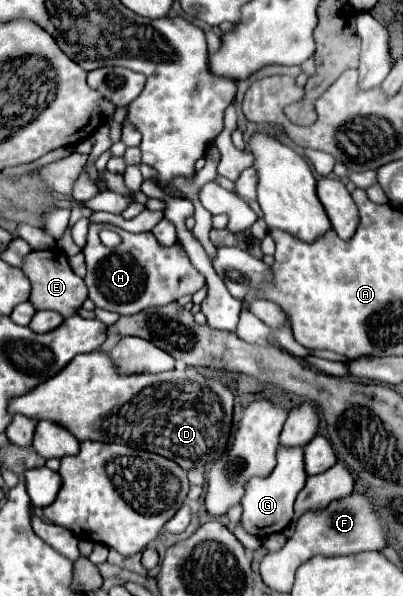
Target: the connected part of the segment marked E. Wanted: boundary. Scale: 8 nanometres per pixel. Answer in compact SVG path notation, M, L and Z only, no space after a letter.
M49 248L49 250L33 250L27 254L25 264L23 264L23 272L27 274L27 278L31 280L31 296L29 302L37 308L37 310L55 310L59 314L63 314L65 318L77 314L77 308L83 304L83 300L87 298L87 286L83 282L83 278L79 278L69 262L67 262L67 254L61 248Z

